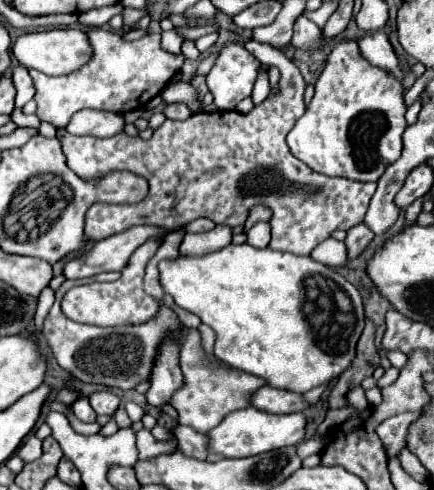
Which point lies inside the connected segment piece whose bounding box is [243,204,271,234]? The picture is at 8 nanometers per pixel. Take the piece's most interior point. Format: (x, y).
(258, 213)

